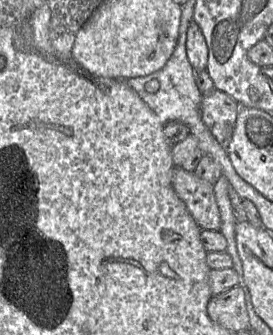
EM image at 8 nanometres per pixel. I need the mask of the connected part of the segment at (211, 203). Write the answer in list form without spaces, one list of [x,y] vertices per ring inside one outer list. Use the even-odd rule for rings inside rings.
[[[176,166],[172,172],[172,184],[176,194],[202,230],[220,231],[221,217],[214,185],[194,172]]]

